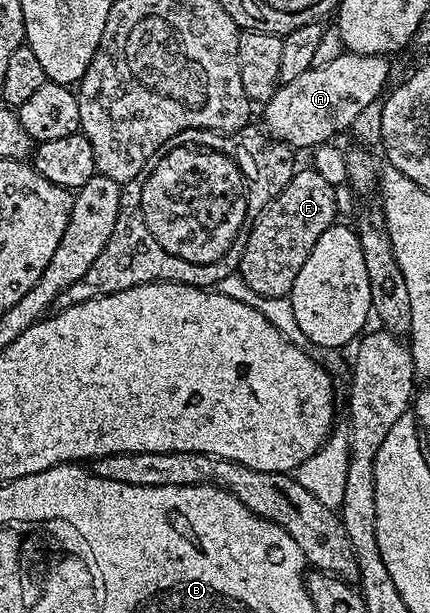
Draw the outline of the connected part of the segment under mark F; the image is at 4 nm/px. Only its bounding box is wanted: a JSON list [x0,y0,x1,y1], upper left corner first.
[239,169,337,298]

